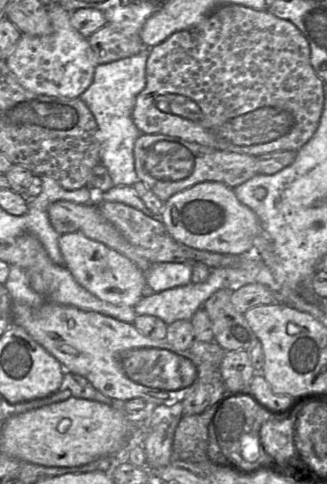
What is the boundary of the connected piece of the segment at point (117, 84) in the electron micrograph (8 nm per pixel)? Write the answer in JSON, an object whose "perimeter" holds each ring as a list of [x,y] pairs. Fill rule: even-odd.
{"perimeter":[[[150,48],[140,53],[113,62],[97,65],[90,86],[79,96],[87,105],[97,122],[96,139],[100,144],[100,164],[107,170],[113,185],[133,186],[139,181],[134,165],[133,148],[136,139],[143,133],[132,119],[137,95],[146,85],[146,62]]]}

